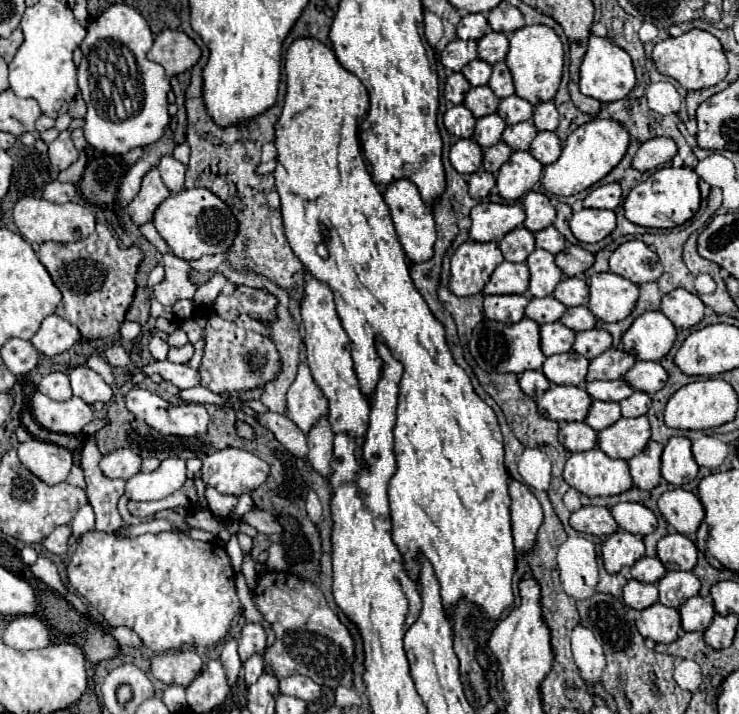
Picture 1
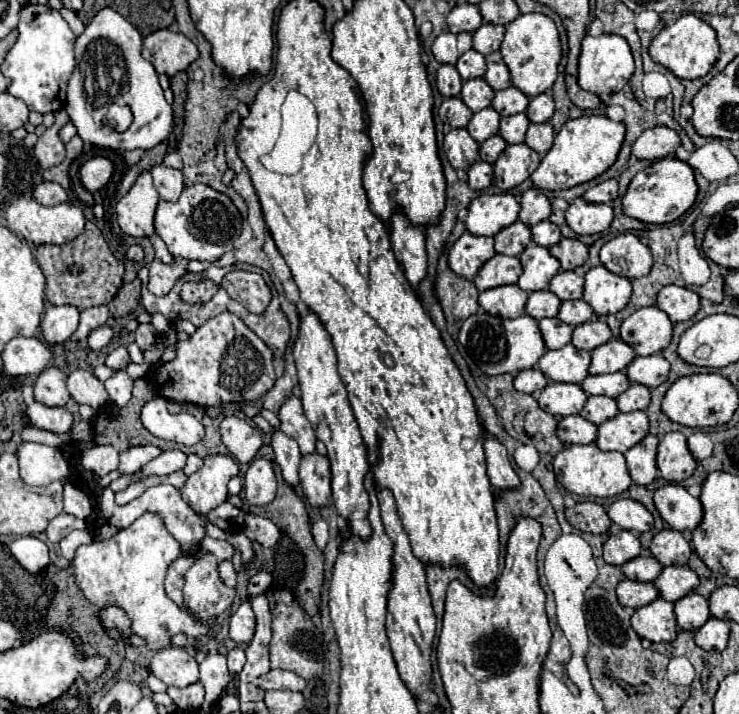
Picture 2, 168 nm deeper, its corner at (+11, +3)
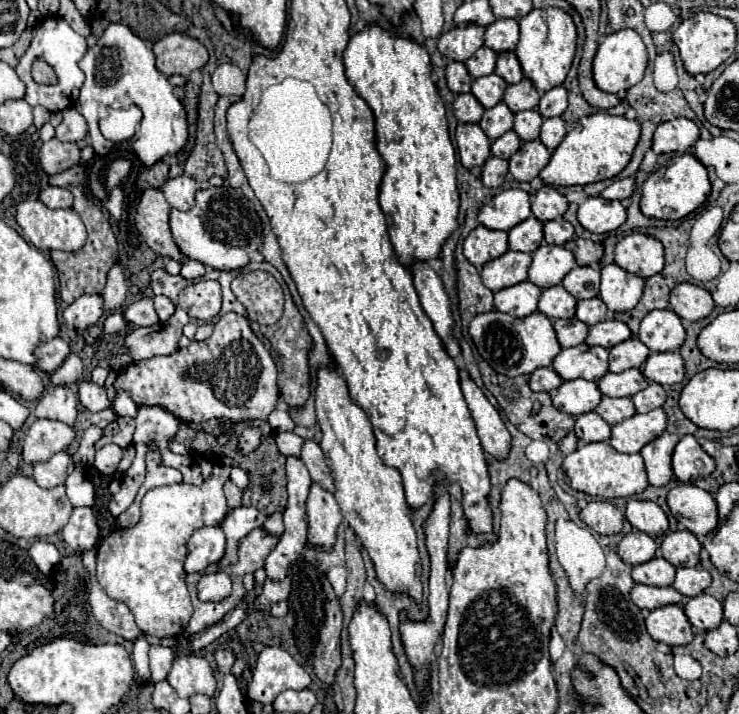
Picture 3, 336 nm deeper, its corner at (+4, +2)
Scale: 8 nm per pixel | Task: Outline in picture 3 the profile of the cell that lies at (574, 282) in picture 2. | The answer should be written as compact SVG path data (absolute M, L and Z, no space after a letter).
M576 266L572 272L566 274L562 286L576 298L596 298L600 286L600 270L592 266Z

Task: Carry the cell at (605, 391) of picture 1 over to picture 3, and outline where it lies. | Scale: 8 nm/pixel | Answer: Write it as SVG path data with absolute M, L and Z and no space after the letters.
M630 368L624 370L620 374L608 372L600 382L598 388L602 390L604 396L634 396L640 390L644 390L648 386L646 376L638 370L638 368Z

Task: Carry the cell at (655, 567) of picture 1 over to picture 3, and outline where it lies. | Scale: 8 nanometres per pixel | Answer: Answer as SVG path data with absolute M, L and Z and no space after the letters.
M662 556L648 560L644 564L638 564L632 568L632 578L638 584L648 586L672 586L672 580L676 578L676 568L664 560Z

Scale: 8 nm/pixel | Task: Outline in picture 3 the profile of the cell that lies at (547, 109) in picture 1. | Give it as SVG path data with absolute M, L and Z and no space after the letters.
M556 86L544 92L544 96L540 98L538 110L544 118L550 118L550 116L562 116L566 106L568 106L568 92L564 86Z

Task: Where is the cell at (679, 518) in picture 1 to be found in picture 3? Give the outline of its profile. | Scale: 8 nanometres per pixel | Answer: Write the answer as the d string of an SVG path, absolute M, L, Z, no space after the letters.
M680 484L672 488L668 492L668 506L672 516L698 538L704 538L718 524L712 494L694 484Z

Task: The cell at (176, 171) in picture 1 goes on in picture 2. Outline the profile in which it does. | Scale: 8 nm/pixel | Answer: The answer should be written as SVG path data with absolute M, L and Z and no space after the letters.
M157 165L151 169L153 175L153 185L159 191L159 197L165 201L177 201L185 183L183 183L183 173L165 165Z

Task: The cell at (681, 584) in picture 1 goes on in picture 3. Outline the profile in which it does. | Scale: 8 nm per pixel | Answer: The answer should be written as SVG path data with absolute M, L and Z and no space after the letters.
M678 568L678 574L672 586L684 596L692 598L702 594L710 586L710 574L704 568Z

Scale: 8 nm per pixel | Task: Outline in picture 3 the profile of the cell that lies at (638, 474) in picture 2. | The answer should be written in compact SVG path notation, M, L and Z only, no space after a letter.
M664 432L650 444L646 444L640 452L640 456L646 462L646 472L648 472L648 482L652 486L666 486L672 478L672 452L674 446L678 444L676 434Z

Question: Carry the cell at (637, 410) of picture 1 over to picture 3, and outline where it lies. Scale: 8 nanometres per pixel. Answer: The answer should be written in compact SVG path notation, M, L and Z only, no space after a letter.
M650 382L650 386L636 396L632 396L632 402L636 406L636 412L650 412L654 408L660 408L666 402L666 392L660 384Z

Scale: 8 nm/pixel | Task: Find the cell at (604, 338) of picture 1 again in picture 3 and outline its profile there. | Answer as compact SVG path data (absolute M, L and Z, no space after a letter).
M604 320L604 322L598 322L598 324L590 326L586 344L588 346L612 348L612 346L628 340L630 336L632 336L632 332L624 322L620 322L620 320Z

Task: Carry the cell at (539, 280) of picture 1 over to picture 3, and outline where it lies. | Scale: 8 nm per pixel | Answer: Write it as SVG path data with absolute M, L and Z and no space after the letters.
M542 244L532 252L532 266L528 270L528 280L540 288L550 288L562 282L562 278L576 268L574 252L564 246Z

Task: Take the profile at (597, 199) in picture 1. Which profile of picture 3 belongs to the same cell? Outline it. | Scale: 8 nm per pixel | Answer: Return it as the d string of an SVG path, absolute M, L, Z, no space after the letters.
M622 178L614 180L600 196L606 200L624 200L632 196L632 192L634 192L634 178Z

